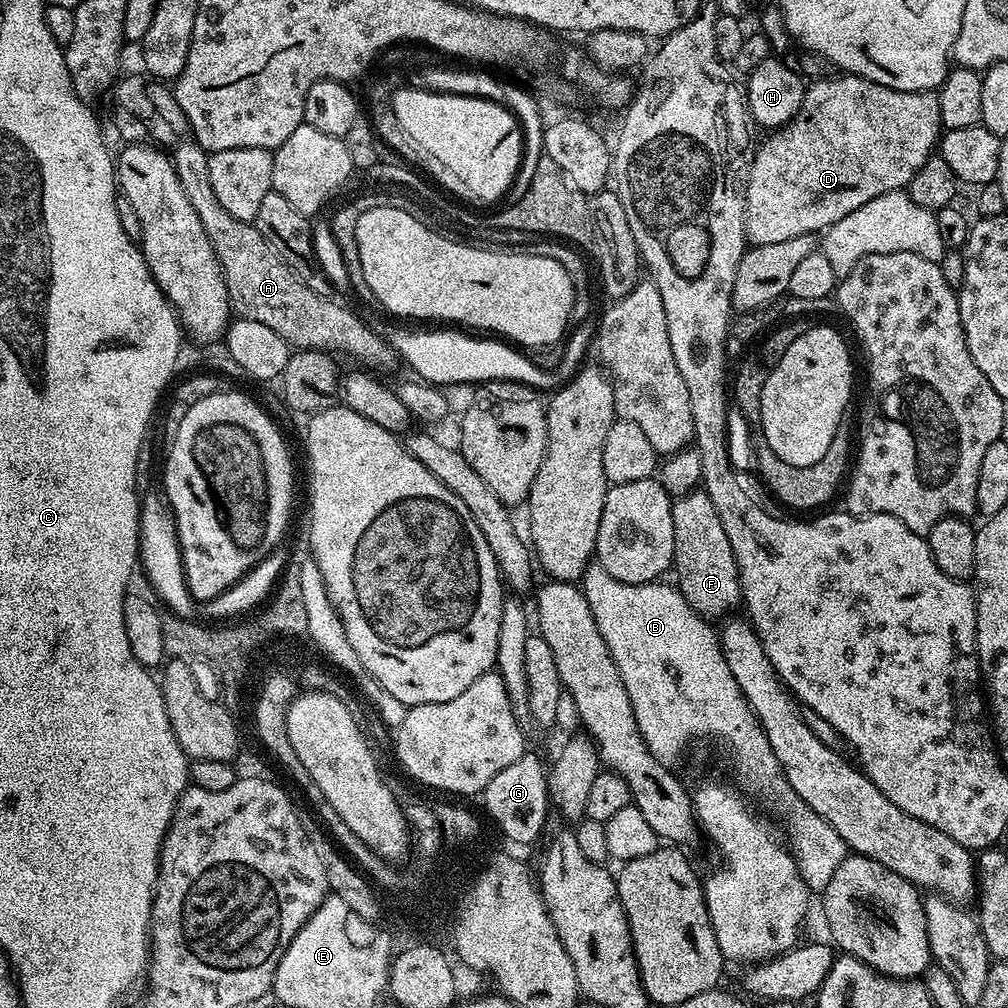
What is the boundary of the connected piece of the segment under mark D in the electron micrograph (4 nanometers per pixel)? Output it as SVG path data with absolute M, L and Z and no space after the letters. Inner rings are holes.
M836 74L833 80L820 80L817 84L809 83L804 90L802 106L798 114L789 124L777 128L764 145L757 147L752 153L752 163L748 165L748 178L744 185L746 198L746 214L744 215L744 234L753 245L770 242L786 242L786 238L798 238L802 234L820 234L848 214L866 205L871 199L890 191L907 189L908 183L918 174L918 170L926 163L928 157L937 151L938 141L942 135L940 123L940 98L935 91L931 92L899 92L890 90L890 86L882 86L878 82L870 82L861 76Z

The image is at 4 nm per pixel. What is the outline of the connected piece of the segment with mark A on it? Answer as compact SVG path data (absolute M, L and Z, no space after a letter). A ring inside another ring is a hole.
M191 138L177 140L180 141L176 149L170 152L170 159L178 174L178 182L182 182L182 190L186 190L186 198L190 198L190 206L194 206L198 218L202 218L210 246L214 246L220 273L226 282L231 311L241 320L270 326L278 338L296 350L327 350L332 354L345 352L361 360L365 369L377 373L390 372L396 364L399 365L399 357L381 333L379 336L370 325L363 324L350 309L335 304L332 298L314 294L314 290L310 290L310 286L298 279L288 269L286 262L282 262L282 258L270 250L270 242L258 234L255 223L234 218L218 202L210 186L209 153Z

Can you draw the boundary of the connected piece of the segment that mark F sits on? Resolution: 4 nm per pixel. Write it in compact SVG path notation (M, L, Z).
M703 490L675 497L672 501L672 517L674 518L672 563L674 572L680 575L679 590L698 615L709 622L716 622L716 619L719 621L727 617L731 613L728 611L735 604L739 605L742 600L738 562L734 558L730 538L726 538L726 530L722 530L722 518L718 518L714 502L710 502L710 498Z

